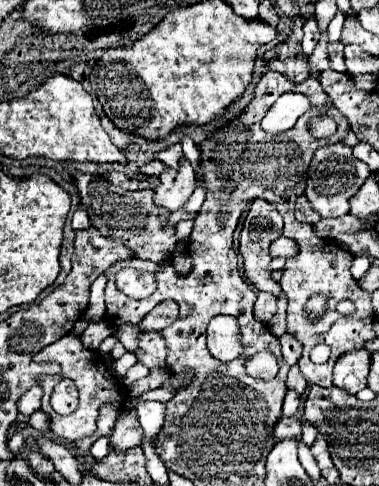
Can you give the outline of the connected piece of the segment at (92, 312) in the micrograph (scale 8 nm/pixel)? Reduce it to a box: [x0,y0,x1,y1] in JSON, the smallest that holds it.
[84,274,106,322]

